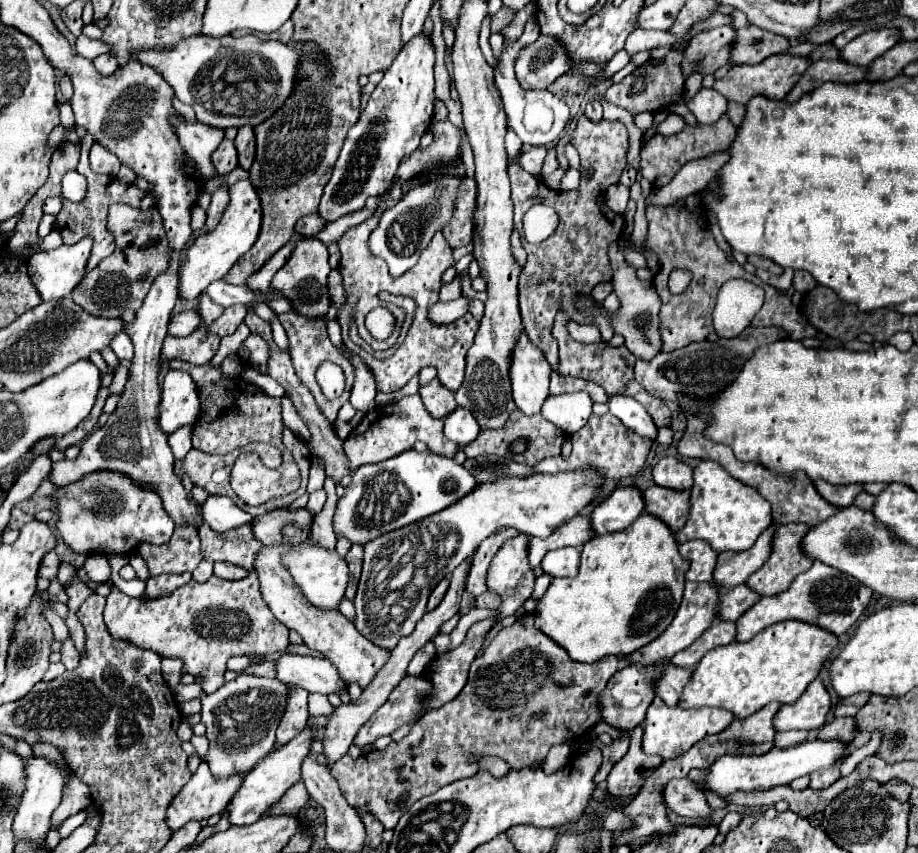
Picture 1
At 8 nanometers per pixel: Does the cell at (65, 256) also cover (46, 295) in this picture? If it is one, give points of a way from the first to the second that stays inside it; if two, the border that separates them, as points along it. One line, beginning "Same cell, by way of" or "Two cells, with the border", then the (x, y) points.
Same cell, by way of (51, 275)

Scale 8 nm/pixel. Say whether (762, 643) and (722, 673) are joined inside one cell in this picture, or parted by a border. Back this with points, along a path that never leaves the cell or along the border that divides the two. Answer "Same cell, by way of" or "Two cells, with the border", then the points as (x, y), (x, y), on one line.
Same cell, by way of (730, 656)

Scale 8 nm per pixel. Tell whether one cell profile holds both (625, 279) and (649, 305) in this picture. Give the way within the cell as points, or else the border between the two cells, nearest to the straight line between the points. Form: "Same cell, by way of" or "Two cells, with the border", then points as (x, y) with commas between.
Same cell, by way of (638, 292)

